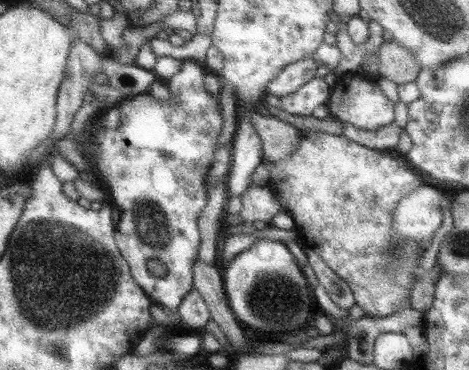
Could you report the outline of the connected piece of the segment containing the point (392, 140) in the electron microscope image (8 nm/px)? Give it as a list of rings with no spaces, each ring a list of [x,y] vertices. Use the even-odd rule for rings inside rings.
[[[395,120],[387,123],[387,126],[378,128],[376,131],[363,130],[348,122],[342,122],[342,129],[342,135],[349,138],[349,140],[378,151],[395,147],[399,142],[401,133],[404,131],[404,128]]]

